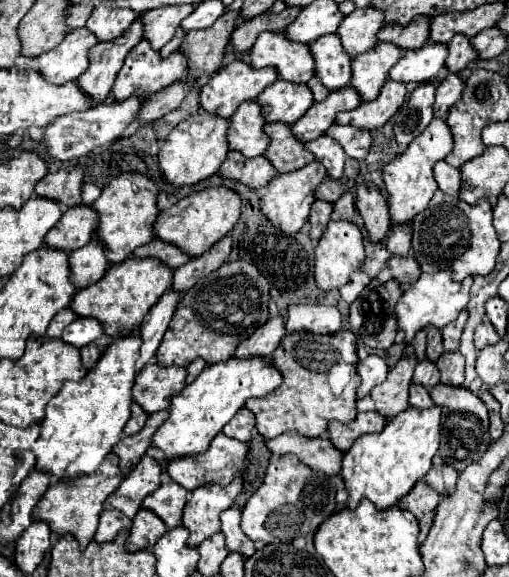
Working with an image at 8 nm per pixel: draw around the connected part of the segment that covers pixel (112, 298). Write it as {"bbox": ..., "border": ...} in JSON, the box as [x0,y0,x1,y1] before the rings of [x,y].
{"bbox":[71,258,173,336],"border":[[[127,258],[119,264],[113,264],[93,286],[77,290],[71,302],[71,310],[77,316],[97,318],[109,336],[125,336],[129,334],[129,330],[141,326],[149,308],[171,286],[173,270],[169,270],[169,266],[163,266],[163,262],[157,262],[157,258]]]}

